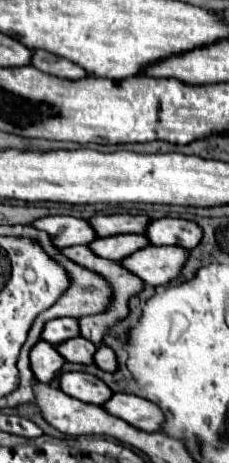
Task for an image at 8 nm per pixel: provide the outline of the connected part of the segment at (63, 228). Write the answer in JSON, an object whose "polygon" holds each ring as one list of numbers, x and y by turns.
{"polygon":[[41,217,33,221,31,225,39,231,49,233,51,243,57,249,71,247,71,245,87,245,93,239,97,239,89,223,77,217]]}

